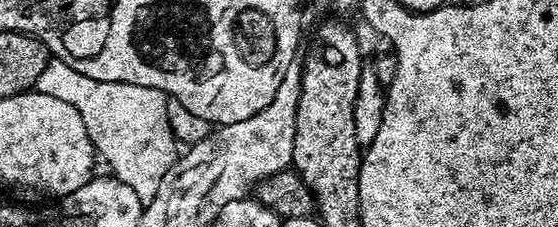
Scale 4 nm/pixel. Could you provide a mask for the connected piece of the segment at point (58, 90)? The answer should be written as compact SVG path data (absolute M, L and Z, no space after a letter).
M48 61L45 72L37 76L34 89L73 104L73 108L77 108L85 120L98 157L111 165L110 173L129 184L129 188L133 188L141 199L149 200L157 196L161 180L177 161L177 139L171 131L167 111L168 95L148 86L93 80L70 61L62 61Z

